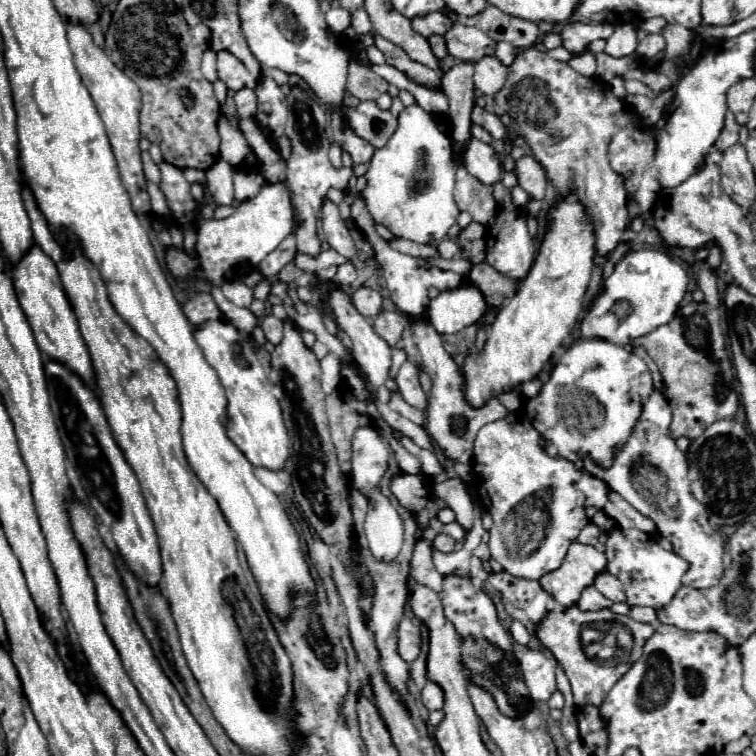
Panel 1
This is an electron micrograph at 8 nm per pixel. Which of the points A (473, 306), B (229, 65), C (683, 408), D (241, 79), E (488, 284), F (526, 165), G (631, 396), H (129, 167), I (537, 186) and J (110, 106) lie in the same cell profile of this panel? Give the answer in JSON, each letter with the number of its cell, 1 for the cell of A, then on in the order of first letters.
{"A":1,"B":2,"C":3,"D":2,"E":4,"F":5,"G":6,"H":7,"I":5,"J":7}

